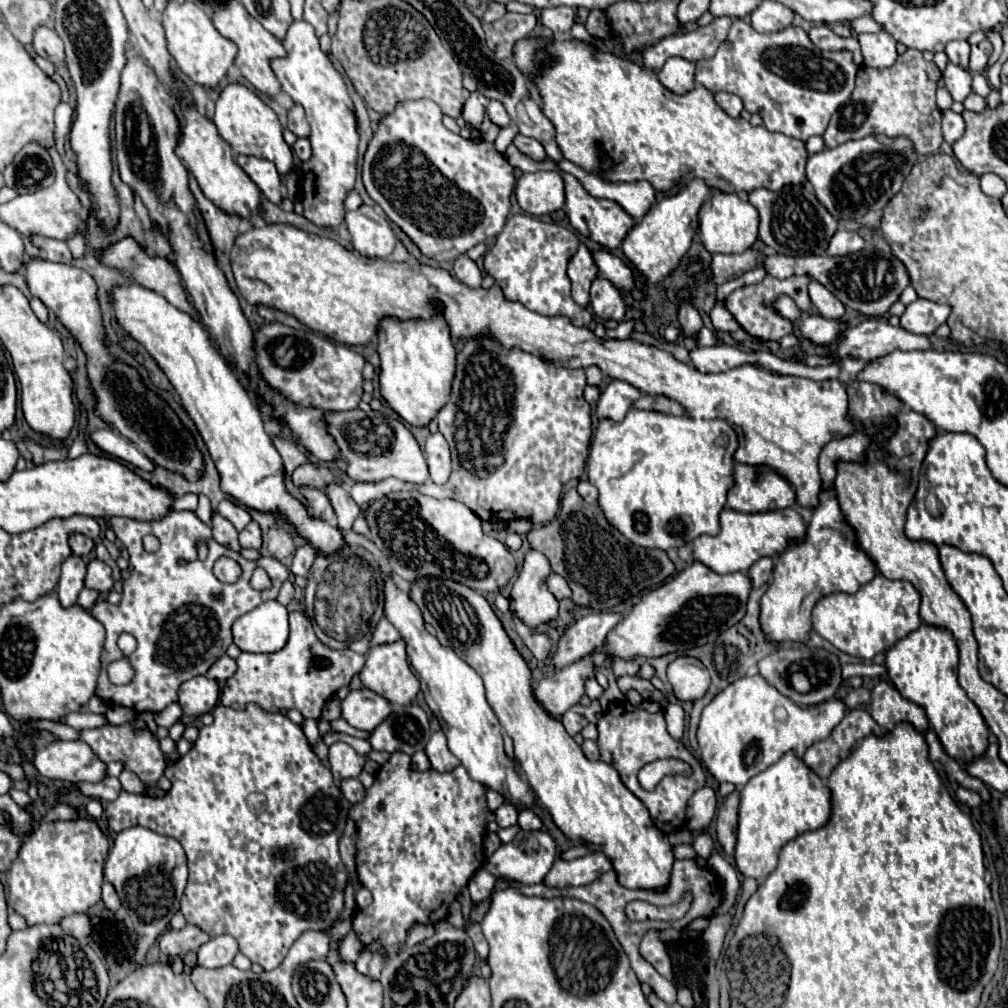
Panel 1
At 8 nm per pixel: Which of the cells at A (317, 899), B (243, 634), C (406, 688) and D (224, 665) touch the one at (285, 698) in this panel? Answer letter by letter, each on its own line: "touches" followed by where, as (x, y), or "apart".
A: touches (265, 710)
B: touches (278, 649)
C: touches (362, 667)
D: touches (233, 674)

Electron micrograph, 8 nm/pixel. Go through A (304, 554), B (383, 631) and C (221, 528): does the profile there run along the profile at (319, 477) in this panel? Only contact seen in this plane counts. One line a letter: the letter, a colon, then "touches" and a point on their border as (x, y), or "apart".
A: apart
B: apart
C: apart

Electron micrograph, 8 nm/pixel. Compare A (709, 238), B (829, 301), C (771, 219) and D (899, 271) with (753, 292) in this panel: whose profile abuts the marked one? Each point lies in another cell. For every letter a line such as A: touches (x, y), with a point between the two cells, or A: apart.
A: apart
B: touches (809, 295)
C: apart
D: touches (789, 276)

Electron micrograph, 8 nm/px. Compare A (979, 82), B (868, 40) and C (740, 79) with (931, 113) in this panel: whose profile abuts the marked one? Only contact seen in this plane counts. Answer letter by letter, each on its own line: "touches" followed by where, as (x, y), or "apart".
A: apart
B: touches (882, 67)
C: touches (843, 102)

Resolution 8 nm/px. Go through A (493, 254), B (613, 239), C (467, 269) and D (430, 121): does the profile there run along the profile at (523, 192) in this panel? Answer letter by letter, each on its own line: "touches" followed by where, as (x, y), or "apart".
A: touches (530, 215)
B: touches (563, 183)
C: apart
D: touches (515, 184)

